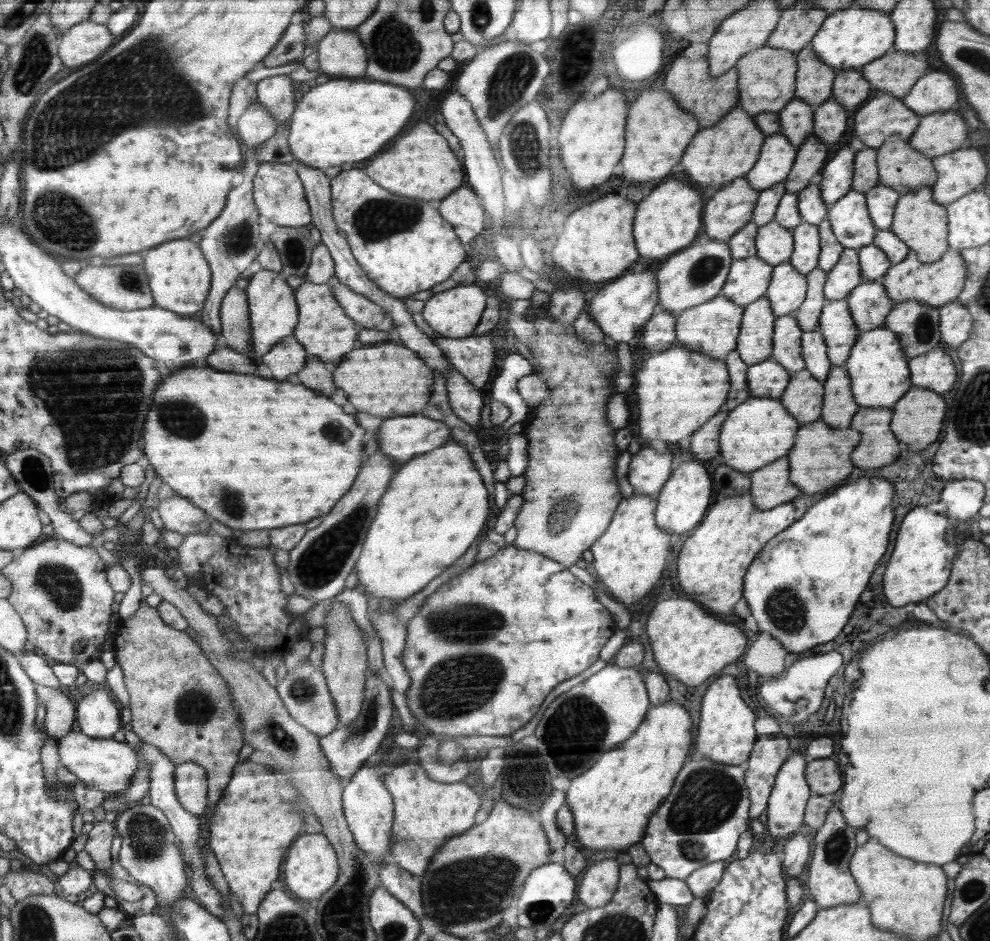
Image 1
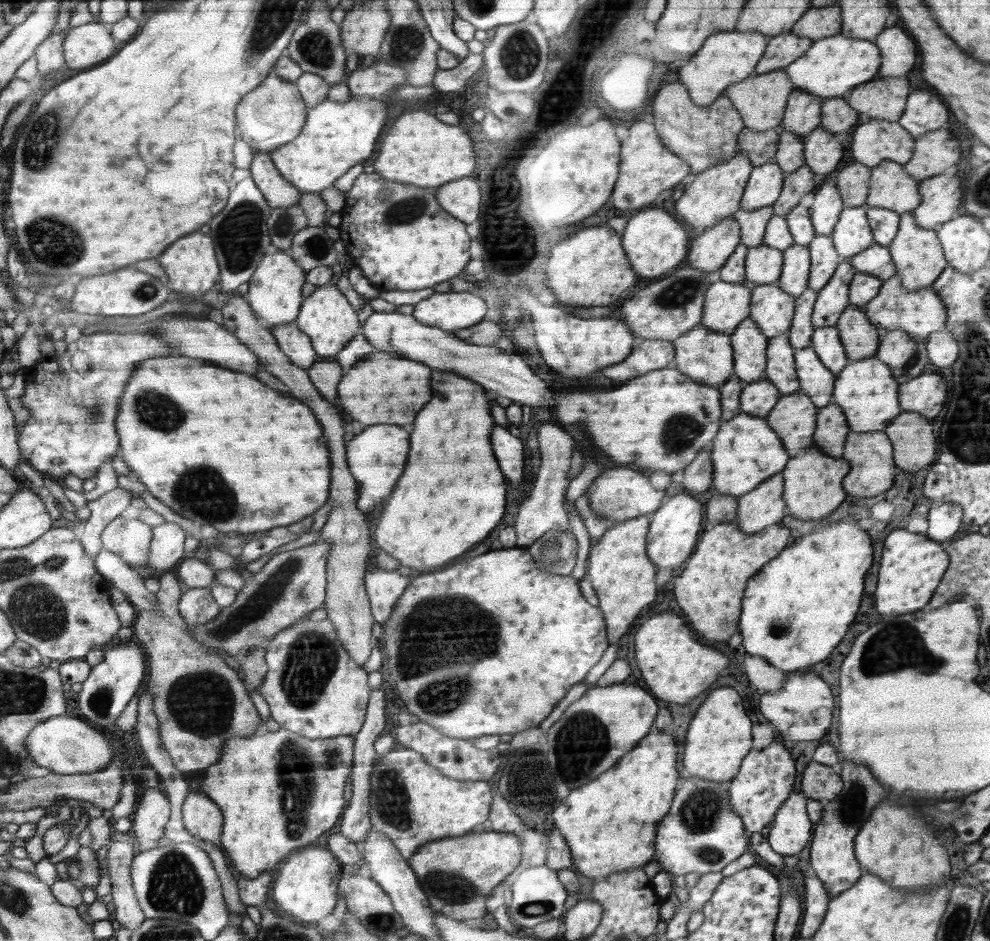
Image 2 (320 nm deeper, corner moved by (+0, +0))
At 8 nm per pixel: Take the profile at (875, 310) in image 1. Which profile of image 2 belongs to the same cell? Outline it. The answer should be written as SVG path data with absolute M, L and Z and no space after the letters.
M850 304L838 320L841 343L845 345L850 362L858 361L877 354L882 333L865 315L864 307Z

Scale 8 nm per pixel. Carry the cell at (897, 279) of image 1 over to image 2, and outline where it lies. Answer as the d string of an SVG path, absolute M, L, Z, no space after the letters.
M894 274L882 283L879 293L864 305L865 315L880 333L903 330L912 340L925 341L930 335L945 328L947 314L944 301L937 295L932 285L916 292L908 292L901 285L901 278Z

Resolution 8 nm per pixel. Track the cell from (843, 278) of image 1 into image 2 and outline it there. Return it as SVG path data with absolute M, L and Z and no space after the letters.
M850 258L841 262L822 290L818 291L811 316L814 328L836 327L850 305L849 286L856 272L849 260Z

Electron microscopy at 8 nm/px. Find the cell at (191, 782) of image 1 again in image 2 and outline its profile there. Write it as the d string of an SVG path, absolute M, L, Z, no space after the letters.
M189 792L181 811L185 829L192 836L220 845L224 813L209 796Z

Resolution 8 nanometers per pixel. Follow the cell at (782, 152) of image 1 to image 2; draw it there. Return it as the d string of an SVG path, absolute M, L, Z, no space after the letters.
M775 163L753 167L741 200L741 210L757 210L777 202L784 180L785 173Z

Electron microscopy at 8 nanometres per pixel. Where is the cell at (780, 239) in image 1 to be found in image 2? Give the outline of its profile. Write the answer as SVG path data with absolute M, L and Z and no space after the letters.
M765 244L748 248L745 280L753 286L777 282L784 266L784 252Z

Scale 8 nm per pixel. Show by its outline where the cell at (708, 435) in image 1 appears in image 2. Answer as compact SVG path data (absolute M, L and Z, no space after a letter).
M707 444L696 459L684 468L684 480L681 482L682 490L693 494L706 492L712 489L713 466L711 461L711 445Z

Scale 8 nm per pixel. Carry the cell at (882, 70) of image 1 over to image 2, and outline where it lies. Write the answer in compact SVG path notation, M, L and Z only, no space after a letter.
M877 77L855 87L847 96L846 103L858 111L858 124L872 119L897 122L905 113L910 84L906 77Z

